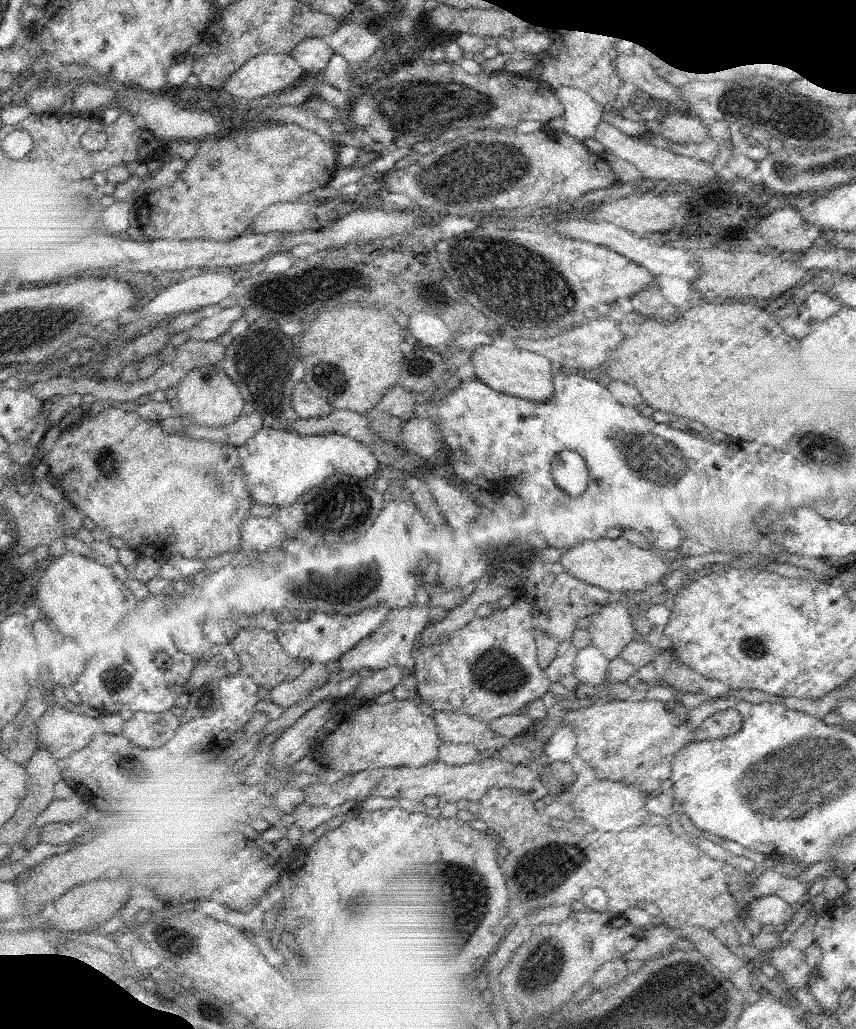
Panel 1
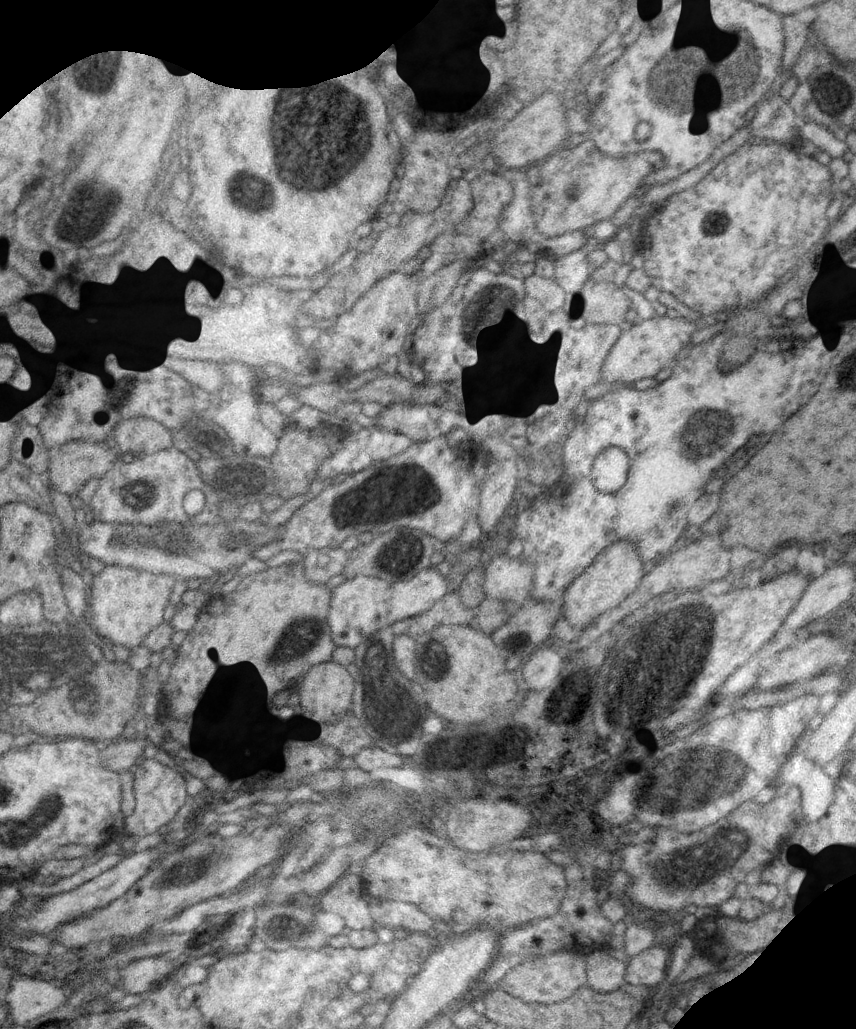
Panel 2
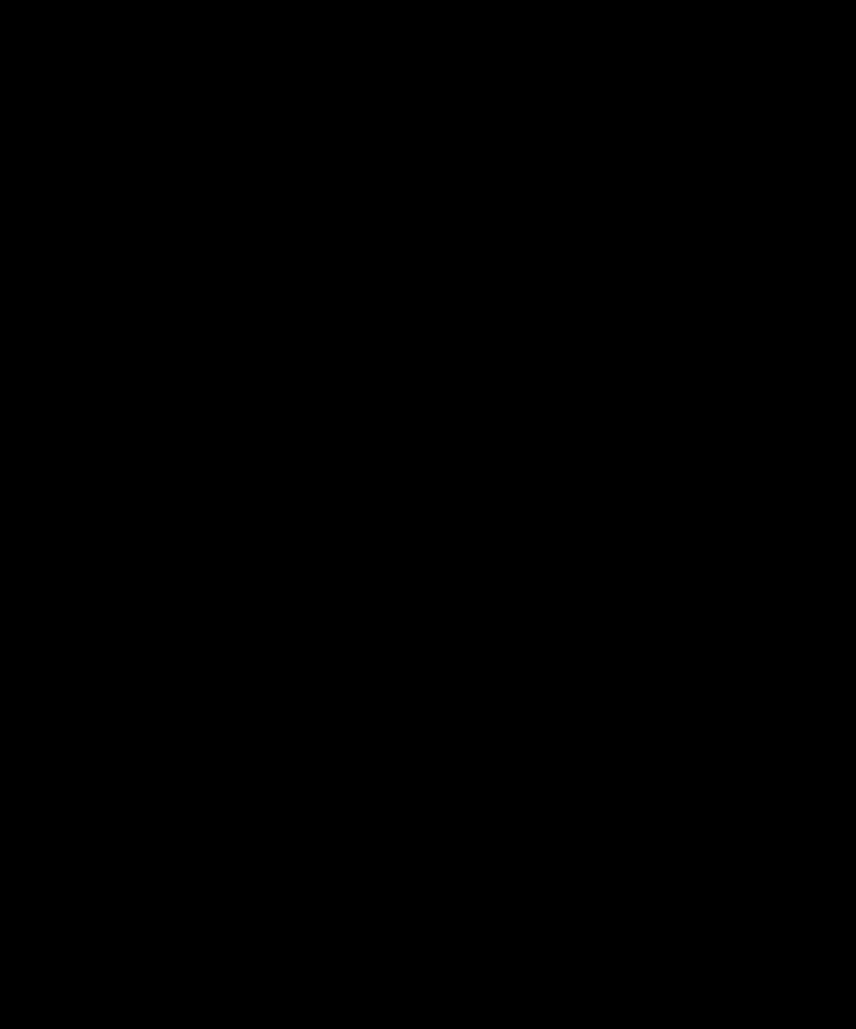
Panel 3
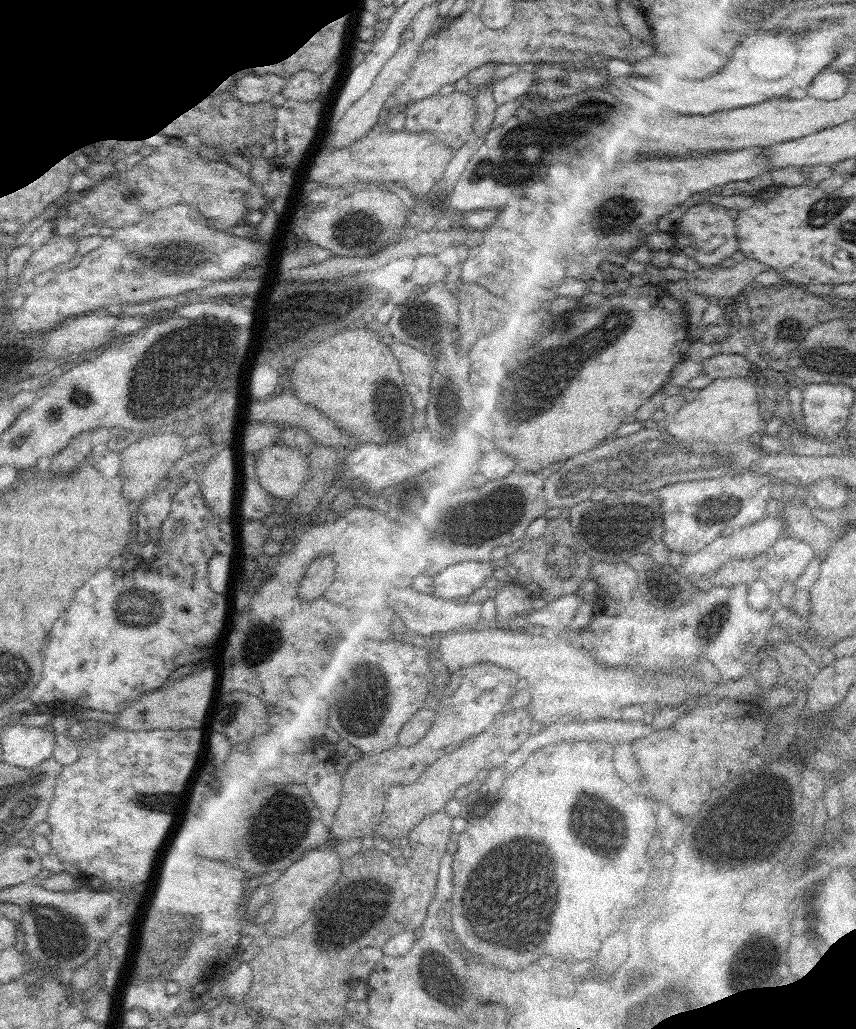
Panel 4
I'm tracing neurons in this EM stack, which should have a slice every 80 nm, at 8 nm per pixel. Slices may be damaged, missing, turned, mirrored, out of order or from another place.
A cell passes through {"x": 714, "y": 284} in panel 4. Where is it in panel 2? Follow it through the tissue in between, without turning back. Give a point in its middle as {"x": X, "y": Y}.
{"x": 122, "y": 754}

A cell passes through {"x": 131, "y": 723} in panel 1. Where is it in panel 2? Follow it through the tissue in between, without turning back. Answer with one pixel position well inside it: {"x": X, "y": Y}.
{"x": 142, "y": 435}

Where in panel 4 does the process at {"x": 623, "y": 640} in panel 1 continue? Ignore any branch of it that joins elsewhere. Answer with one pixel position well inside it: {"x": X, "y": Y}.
{"x": 239, "y": 717}

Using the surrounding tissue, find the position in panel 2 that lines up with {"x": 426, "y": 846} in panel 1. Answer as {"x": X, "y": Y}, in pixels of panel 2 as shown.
{"x": 337, "y": 200}

